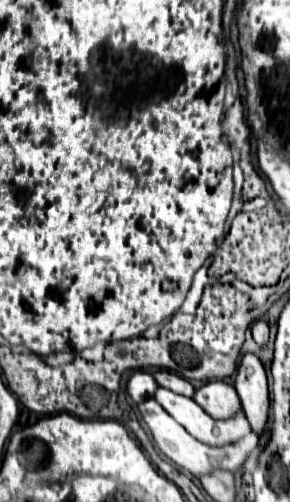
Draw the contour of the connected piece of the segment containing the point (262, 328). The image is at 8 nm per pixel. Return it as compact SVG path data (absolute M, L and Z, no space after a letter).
M258 319L254 325L252 325L252 335L254 335L254 341L256 341L256 345L258 347L266 347L266 343L268 343L268 325L262 321L262 319Z

